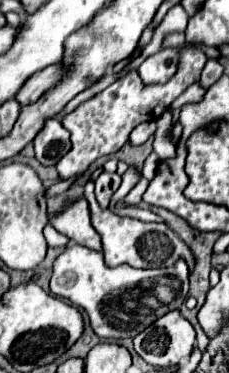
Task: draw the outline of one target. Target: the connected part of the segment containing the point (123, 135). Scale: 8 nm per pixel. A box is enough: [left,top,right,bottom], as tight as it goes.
[57,46,207,180]

